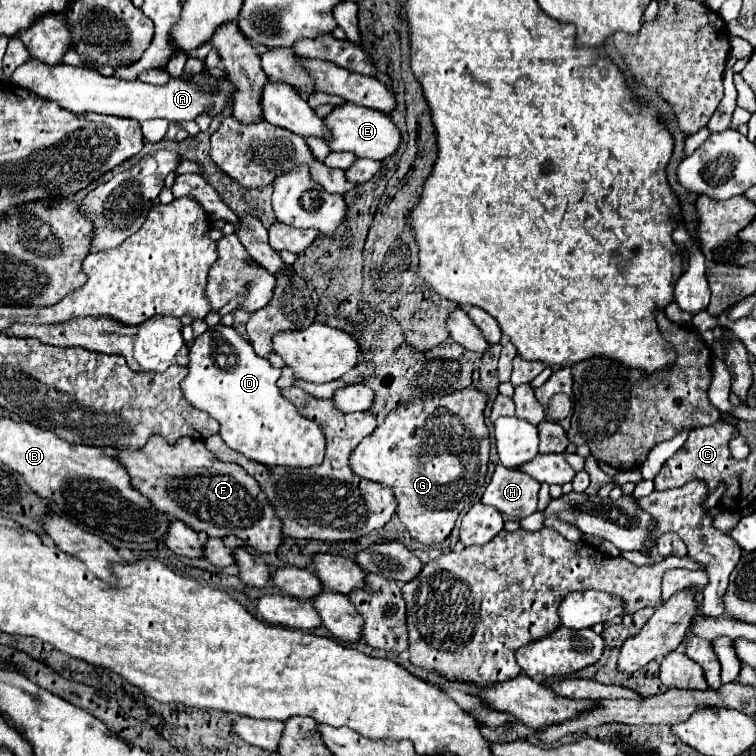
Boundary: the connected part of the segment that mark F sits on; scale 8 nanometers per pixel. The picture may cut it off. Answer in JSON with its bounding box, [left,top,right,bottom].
[116,436,284,552]

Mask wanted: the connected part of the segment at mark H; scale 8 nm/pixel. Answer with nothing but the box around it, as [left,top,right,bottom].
[482,464,540,518]

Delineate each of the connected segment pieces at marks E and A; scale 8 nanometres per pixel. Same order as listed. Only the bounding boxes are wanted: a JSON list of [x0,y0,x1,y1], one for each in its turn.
[[322,104,400,160],[12,52,234,122]]

